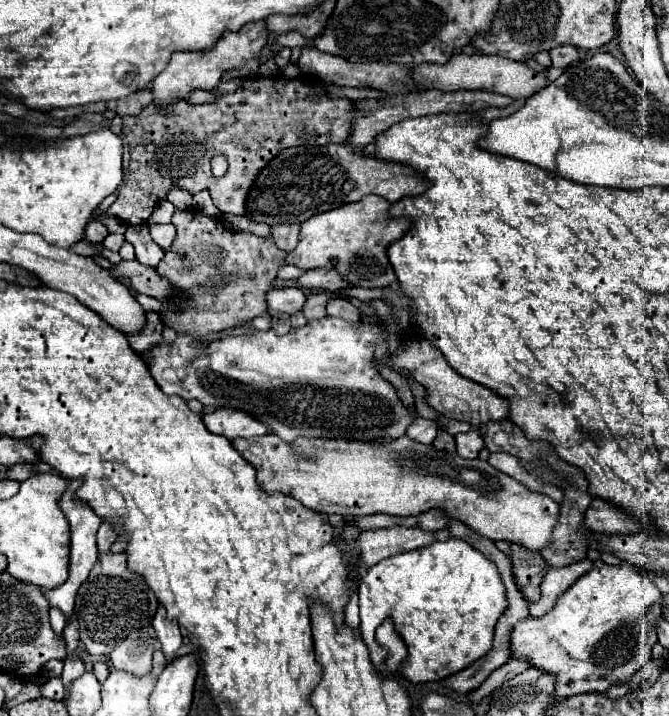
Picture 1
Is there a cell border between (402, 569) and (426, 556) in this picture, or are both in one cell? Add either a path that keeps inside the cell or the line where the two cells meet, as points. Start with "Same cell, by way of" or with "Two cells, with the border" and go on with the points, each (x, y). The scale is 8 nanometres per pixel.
Same cell, by way of (422, 564)

